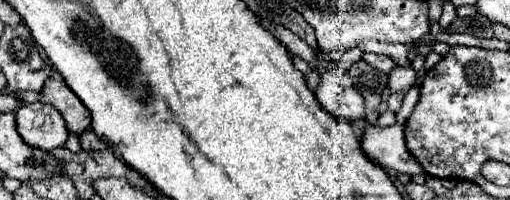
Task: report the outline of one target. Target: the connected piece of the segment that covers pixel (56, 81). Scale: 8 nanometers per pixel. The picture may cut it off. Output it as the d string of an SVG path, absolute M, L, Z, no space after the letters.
M50 76L44 82L42 92L16 92L16 96L20 98L20 102L48 102L52 104L66 120L68 130L76 132L78 136L88 128L88 110L84 110L84 104L76 98L76 94L72 94L72 90L68 90L68 86L64 86L64 80L60 76Z

